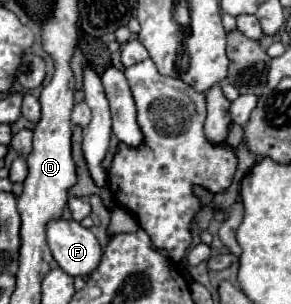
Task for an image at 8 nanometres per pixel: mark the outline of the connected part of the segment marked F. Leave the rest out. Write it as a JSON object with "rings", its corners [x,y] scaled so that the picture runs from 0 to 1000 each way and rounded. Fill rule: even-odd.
{"rings":[[[258,724],[168,730],[162,803],[203,882],[237,908],[306,908],[354,842],[326,770]]]}

